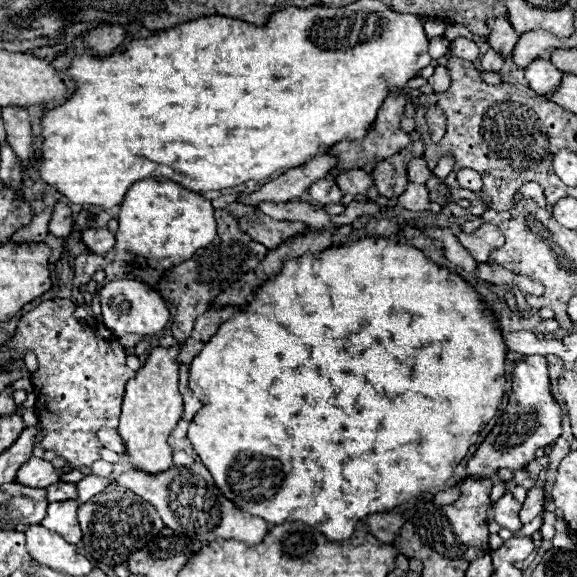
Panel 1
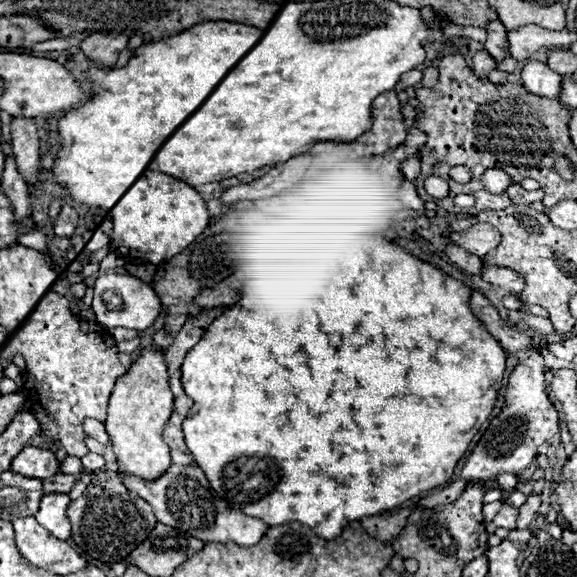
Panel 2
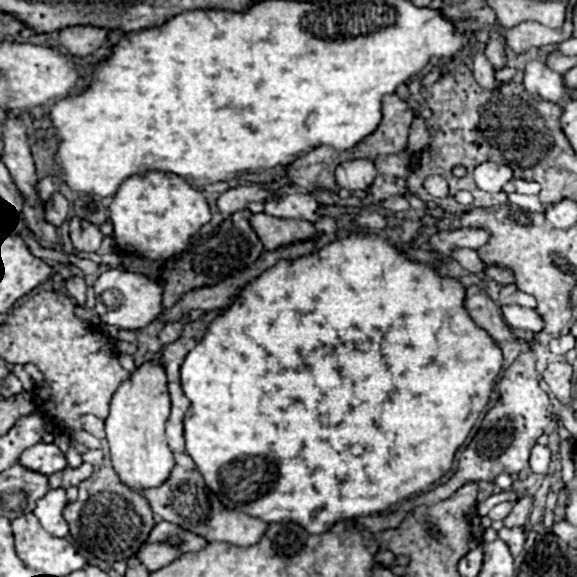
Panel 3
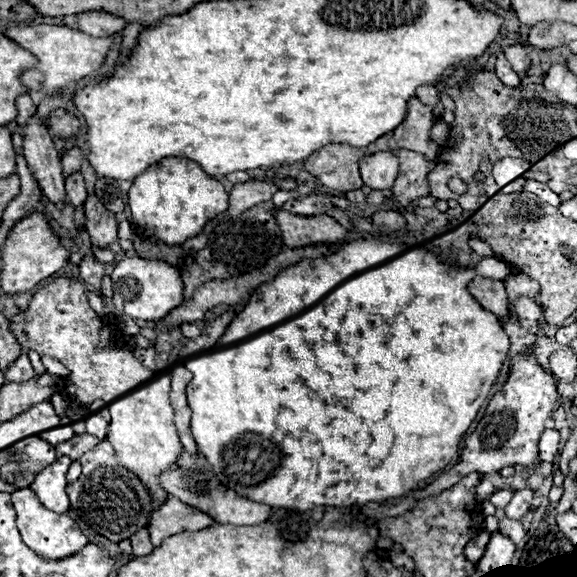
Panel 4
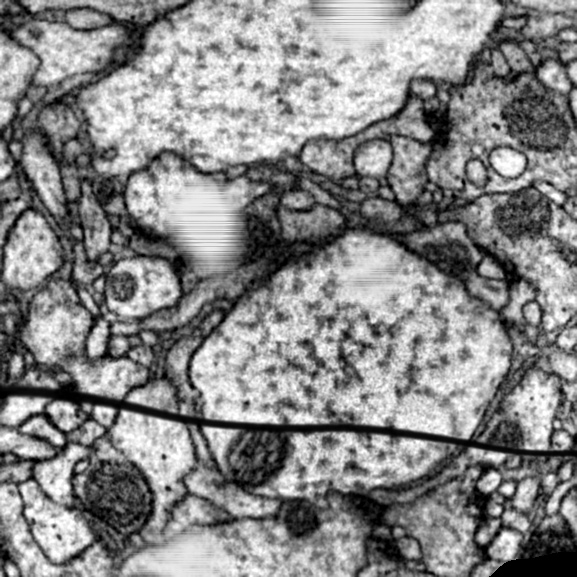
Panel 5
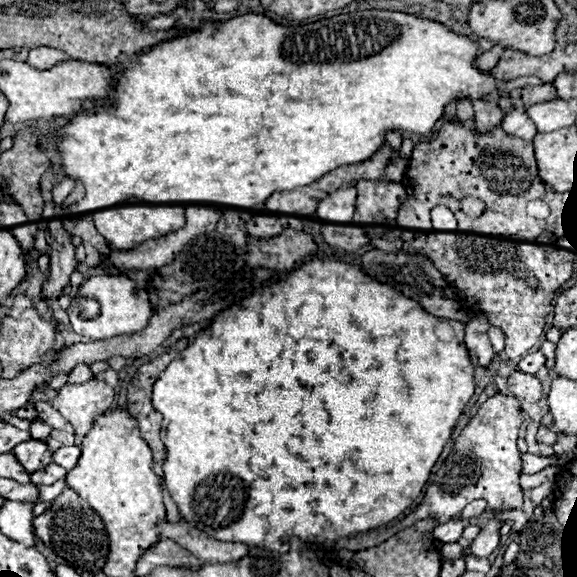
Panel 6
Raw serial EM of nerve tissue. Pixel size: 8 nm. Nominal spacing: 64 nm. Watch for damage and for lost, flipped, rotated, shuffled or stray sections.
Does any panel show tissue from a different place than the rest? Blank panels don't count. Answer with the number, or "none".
none

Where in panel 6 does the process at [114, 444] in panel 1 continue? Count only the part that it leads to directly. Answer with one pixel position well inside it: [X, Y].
[47, 412]

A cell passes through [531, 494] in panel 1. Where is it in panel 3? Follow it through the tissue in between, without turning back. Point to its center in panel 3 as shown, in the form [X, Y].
[521, 512]

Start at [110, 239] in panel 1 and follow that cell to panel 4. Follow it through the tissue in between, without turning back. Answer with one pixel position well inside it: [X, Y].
[102, 224]

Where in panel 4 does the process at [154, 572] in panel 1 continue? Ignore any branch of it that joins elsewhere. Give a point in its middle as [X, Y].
[172, 519]

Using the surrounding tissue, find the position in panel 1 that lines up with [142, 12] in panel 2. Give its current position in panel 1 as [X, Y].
[135, 7]

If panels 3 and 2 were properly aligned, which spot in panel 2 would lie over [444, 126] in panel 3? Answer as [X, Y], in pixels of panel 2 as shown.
[444, 129]

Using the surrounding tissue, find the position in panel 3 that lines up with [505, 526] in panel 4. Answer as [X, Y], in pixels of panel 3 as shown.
[501, 539]

